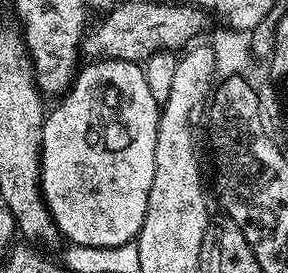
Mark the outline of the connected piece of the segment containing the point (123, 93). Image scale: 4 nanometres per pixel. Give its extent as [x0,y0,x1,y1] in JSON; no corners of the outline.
[42,58,160,246]

